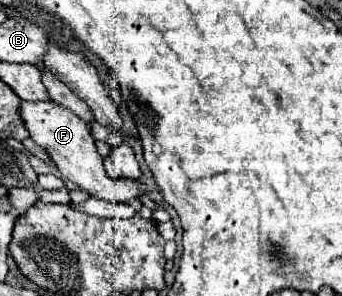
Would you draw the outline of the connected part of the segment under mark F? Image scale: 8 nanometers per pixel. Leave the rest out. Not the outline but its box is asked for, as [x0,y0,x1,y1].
[20,100,144,202]

